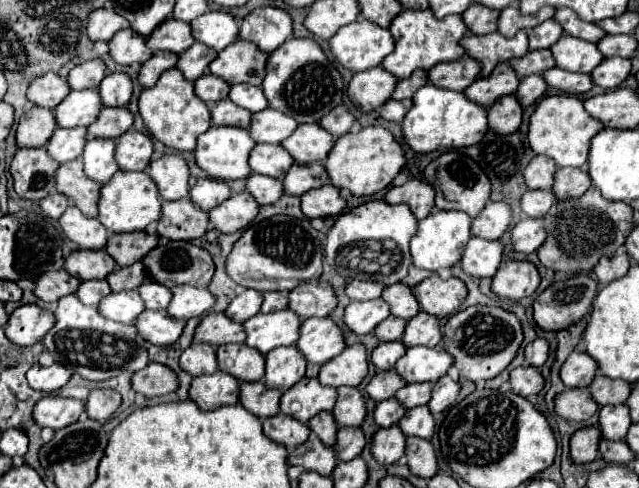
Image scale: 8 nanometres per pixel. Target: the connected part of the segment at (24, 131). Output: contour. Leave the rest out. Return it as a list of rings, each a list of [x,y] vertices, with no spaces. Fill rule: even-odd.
[[[31,107],[19,121],[17,145],[19,147],[43,147],[57,129],[55,111],[45,107]]]

